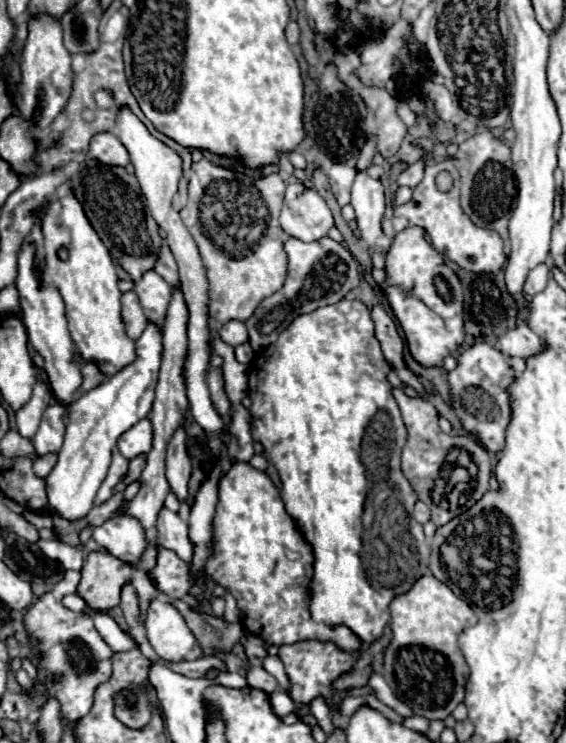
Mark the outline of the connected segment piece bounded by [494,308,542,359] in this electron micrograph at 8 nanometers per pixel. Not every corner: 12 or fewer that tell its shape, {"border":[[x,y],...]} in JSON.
{"border":[[519,308],[516,327],[502,333],[494,347],[508,357],[526,357],[542,341],[525,323]]}

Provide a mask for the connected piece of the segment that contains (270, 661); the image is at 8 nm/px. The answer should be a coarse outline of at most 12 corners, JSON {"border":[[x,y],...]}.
{"border":[[266,657],[264,669],[274,675],[282,691],[290,691],[290,681],[278,657]]}

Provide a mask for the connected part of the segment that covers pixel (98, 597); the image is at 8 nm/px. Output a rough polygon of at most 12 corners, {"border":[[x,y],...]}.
{"border":[[92,551],[82,567],[78,595],[92,609],[120,605],[130,563]]}

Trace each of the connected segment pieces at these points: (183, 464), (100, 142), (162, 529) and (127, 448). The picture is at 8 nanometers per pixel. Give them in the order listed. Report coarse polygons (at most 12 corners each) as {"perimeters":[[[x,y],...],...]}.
{"perimeters":[[[180,425],[166,453],[166,477],[180,501],[188,497],[190,459]],[[112,133],[94,135],[88,157],[126,167],[126,147]],[[166,507],[158,519],[160,547],[192,561],[188,523]],[[140,419],[120,439],[118,449],[134,459],[152,449],[152,425]]]}

